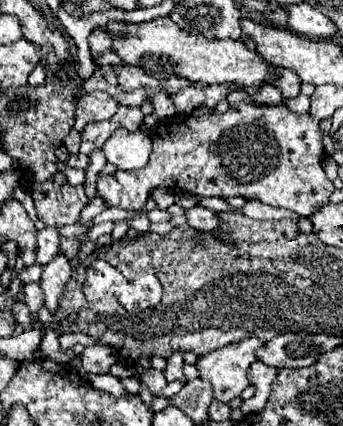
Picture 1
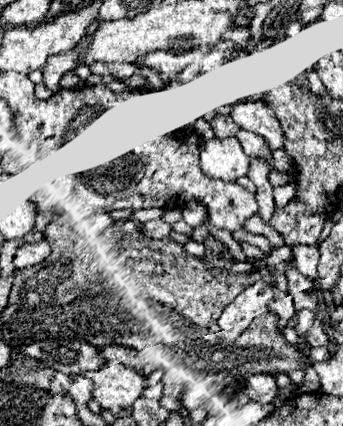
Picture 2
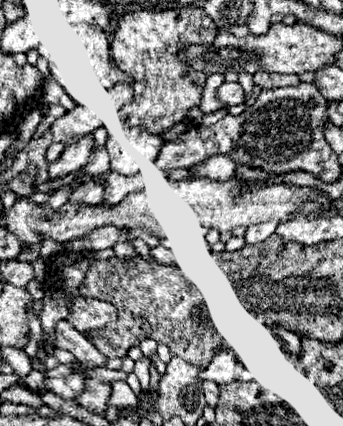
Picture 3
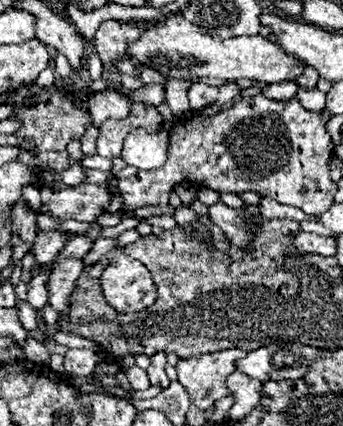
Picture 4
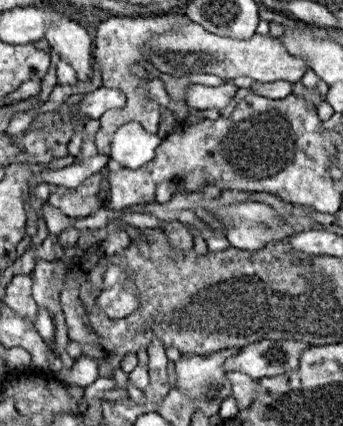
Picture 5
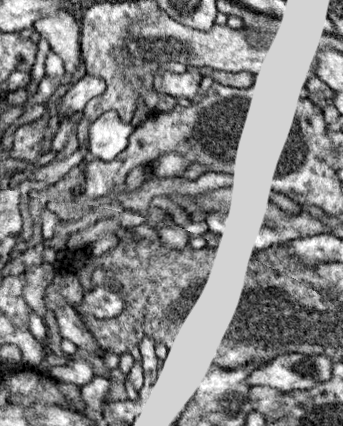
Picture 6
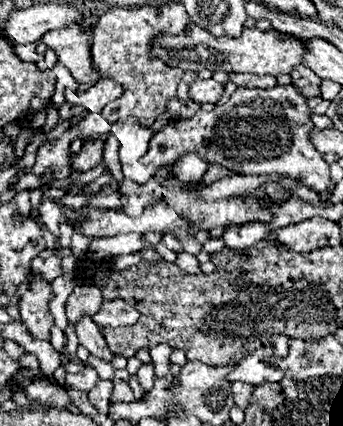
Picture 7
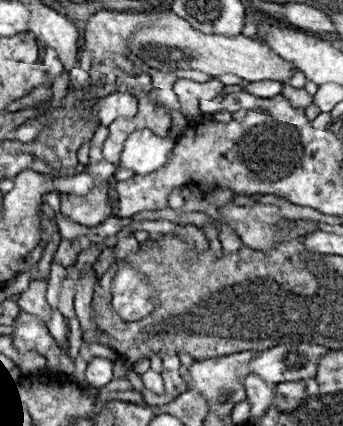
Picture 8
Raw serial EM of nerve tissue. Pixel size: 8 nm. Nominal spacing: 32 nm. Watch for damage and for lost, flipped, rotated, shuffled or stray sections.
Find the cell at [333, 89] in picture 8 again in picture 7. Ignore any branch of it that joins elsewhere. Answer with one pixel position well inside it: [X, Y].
[329, 89]

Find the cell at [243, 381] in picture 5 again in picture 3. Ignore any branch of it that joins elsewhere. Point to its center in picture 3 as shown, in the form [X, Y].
[211, 390]

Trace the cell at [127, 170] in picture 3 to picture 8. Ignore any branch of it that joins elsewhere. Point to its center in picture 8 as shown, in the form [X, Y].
[144, 154]

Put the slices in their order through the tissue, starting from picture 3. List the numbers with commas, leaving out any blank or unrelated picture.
3, 7, 6, 5, 8, 4, 1, 2

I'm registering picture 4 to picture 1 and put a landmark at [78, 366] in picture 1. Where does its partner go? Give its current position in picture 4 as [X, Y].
[57, 365]

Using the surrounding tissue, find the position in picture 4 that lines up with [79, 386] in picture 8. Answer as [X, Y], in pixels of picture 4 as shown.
[57, 378]

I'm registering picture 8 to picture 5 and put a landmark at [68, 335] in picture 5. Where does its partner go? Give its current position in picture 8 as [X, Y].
[82, 338]

